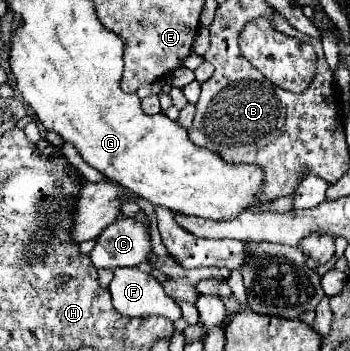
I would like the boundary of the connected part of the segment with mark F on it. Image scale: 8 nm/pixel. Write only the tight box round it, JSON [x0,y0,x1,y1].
[109,268,181,320]

